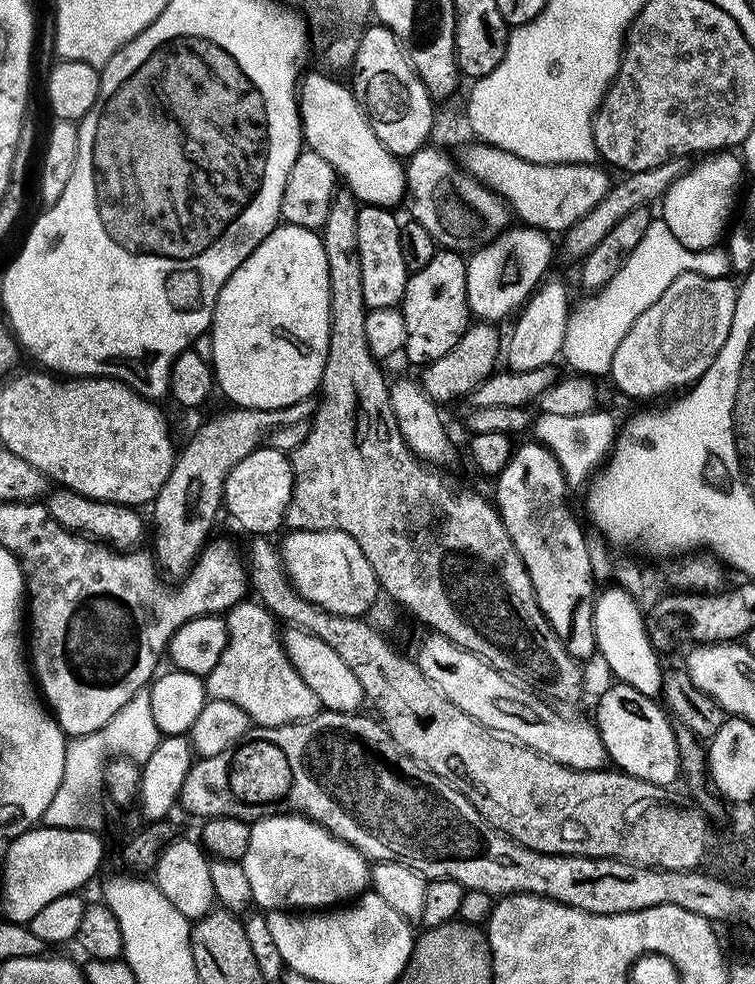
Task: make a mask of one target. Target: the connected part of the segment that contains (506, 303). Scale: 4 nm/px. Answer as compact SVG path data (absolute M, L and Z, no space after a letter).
M509 226L500 233L496 240L491 240L485 248L471 253L466 260L466 294L468 295L469 313L480 322L501 322L508 315L524 307L525 301L539 288L548 275L548 267L552 264L552 240L549 233L539 228L527 226Z

